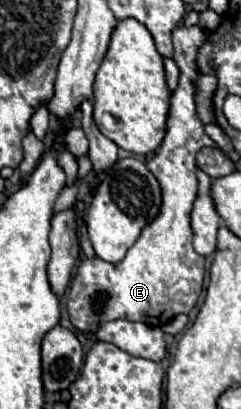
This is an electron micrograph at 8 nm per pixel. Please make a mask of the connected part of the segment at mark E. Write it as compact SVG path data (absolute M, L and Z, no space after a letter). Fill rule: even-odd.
M179 25L173 31L175 63L179 65L181 77L179 85L171 95L171 109L167 119L167 135L163 145L147 161L149 171L157 177L161 185L161 207L157 217L143 227L135 245L127 251L125 259L119 263L107 263L99 257L83 259L77 267L77 273L71 281L67 311L71 323L81 331L93 331L101 321L113 321L121 317L135 317L135 321L159 327L165 325L179 313L189 313L201 293L203 275L205 275L205 257L193 249L193 231L189 225L189 213L197 195L197 165L195 155L201 147L213 145L205 135L205 125L197 115L195 93L197 93L197 53L203 43L209 39L209 31L201 25L185 27ZM187 279L187 297L171 299L169 285Z

